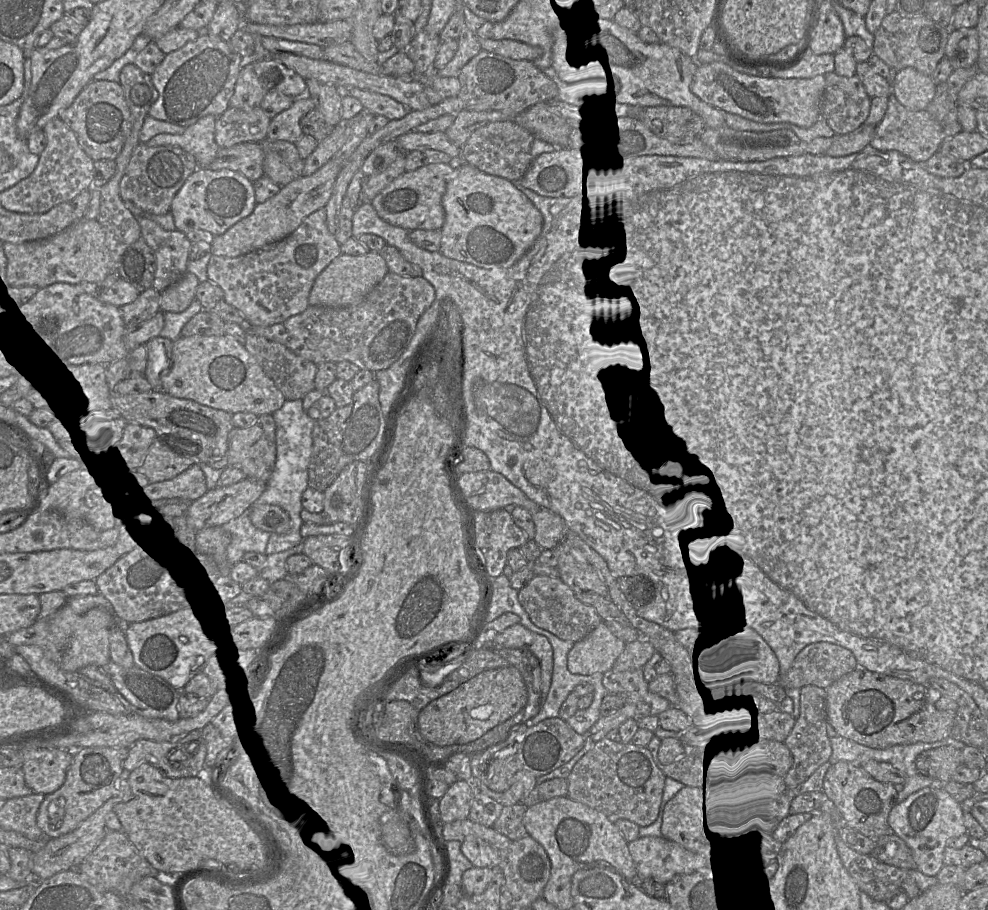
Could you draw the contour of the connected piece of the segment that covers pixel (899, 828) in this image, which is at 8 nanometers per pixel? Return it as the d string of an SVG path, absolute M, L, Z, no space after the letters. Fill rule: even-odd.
M940 784L918 790L897 803L888 817L890 831L905 841L912 851L917 870L928 876L937 876L944 866L944 850L950 838L967 832L961 803L947 793Z

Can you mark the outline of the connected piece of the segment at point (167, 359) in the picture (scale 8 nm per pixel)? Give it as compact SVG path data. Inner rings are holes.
M157 336L146 343L147 366L144 376L153 389L161 389L164 377L172 368L173 341Z

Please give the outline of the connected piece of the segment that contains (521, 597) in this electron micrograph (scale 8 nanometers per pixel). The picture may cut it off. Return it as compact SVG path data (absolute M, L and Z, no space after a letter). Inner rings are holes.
M535 575L518 591L518 600L536 626L564 641L577 642L602 622L596 610L579 601L574 591L559 577Z

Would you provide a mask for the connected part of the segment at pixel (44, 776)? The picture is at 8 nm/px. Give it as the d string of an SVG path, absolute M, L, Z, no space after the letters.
M22 747L22 770L26 785L35 794L48 795L64 783L73 751Z

